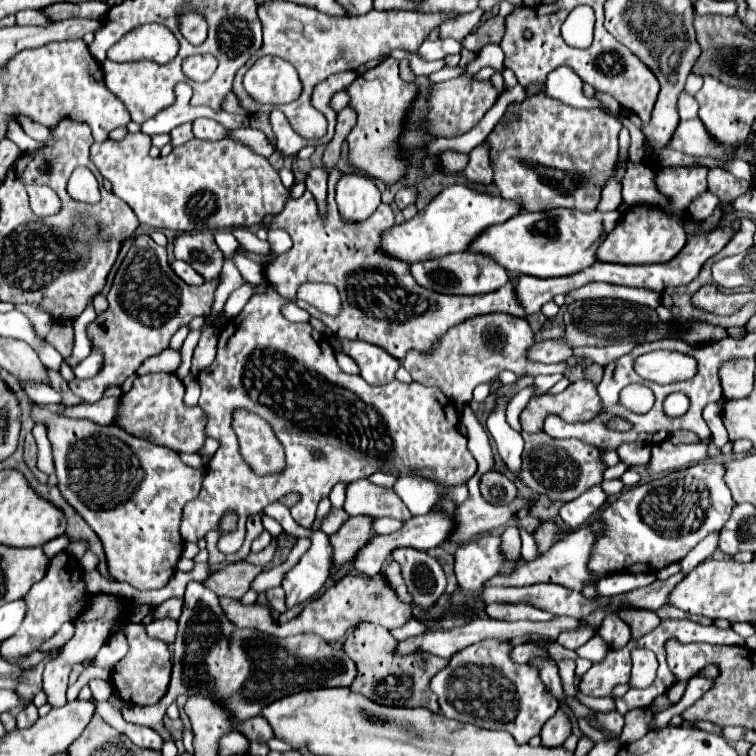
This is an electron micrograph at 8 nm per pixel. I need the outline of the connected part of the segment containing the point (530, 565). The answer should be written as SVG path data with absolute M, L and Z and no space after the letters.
M599 524L583 526L583 528L567 534L561 542L553 544L549 548L549 552L545 552L545 556L539 556L533 562L521 562L521 566L517 566L509 574L495 574L493 578L489 578L485 582L485 586L529 586L529 584L539 584L539 582L555 582L555 584L561 584L565 588L581 590L581 586L585 582L595 584L595 580L593 580L593 576L589 576L589 570L585 568L585 564L589 562L589 552L591 552L591 546L593 546L593 536L597 532L601 532Z

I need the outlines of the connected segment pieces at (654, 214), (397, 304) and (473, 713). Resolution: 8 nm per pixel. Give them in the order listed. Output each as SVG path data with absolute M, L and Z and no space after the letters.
M661 168L655 174L657 190L667 198L663 206L637 204L631 206L617 222L617 226L599 242L595 258L597 262L611 264L663 264L673 260L685 246L687 234L683 230L689 218L689 206L695 198L707 192L705 168Z
M337 168L329 170L329 192L327 192L327 214L321 216L313 194L308 190L301 198L289 200L271 224L265 228L285 230L293 246L291 250L275 256L265 264L265 278L271 288L281 296L293 300L297 286L303 282L329 282L339 286L345 298L345 312L339 318L331 316L313 316L323 320L335 336L347 340L363 340L375 346L381 346L391 356L399 360L405 358L409 348L431 350L435 342L461 320L471 316L489 314L489 312L507 312L513 316L525 316L523 308L513 300L513 286L505 284L497 292L485 296L441 296L421 288L413 276L409 276L409 266L399 264L399 260L389 260L379 250L379 236L385 228L395 224L391 208L377 208L369 220L363 222L345 222L339 216L335 200L337 180L341 172Z
M489 638L471 644L453 654L449 664L431 678L431 690L437 694L441 714L445 714L447 718L467 724L477 724L479 728L487 730L505 730L515 738L517 744L525 744L533 736L537 736L541 732L541 726L559 710L559 702L547 692L545 684L539 678L539 670L529 664L513 662L511 650L513 644L507 638Z

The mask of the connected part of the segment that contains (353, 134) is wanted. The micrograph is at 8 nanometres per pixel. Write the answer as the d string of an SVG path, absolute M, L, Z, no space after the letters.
M389 58L379 66L359 74L345 92L349 94L349 108L357 112L357 124L347 136L349 160L361 174L379 178L385 184L395 184L405 174L405 162L397 158L397 138L401 134L403 116L415 98L415 84L403 82L399 78L397 60Z

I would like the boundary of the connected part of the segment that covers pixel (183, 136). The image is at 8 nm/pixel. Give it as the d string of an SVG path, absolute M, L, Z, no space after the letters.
M187 122L187 124L181 124L181 126L177 126L177 128L173 128L169 136L171 136L171 142L169 142L169 144L171 144L173 148L177 148L177 146L181 146L181 144L189 142L191 138L195 138L189 122Z

